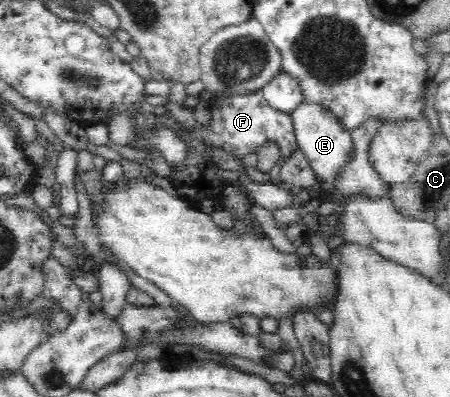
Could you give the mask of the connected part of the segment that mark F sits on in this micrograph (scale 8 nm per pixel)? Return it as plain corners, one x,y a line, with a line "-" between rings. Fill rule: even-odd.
261,91
252,95
216,98
211,107
212,126
199,127
199,139
207,141
209,145
217,146
239,158
256,153
263,144
269,141
279,147
283,156
287,158
300,150
292,118
288,114
271,108
265,102

